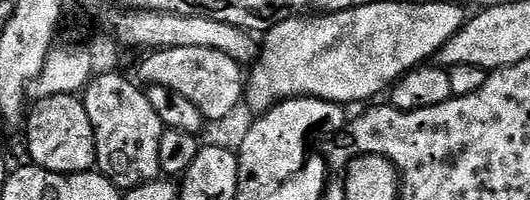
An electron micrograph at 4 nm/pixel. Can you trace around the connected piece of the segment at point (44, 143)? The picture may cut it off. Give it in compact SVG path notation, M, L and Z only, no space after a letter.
M74 94L51 95L40 99L36 106L38 108L29 120L29 130L27 132L27 148L32 159L30 160L32 165L63 175L90 171L96 165L95 128L89 120L89 114L85 110L82 99Z

